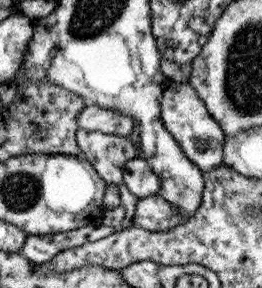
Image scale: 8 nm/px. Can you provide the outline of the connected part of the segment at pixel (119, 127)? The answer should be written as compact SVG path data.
M87 104L76 115L76 126L85 132L100 132L115 136L127 137L135 130L134 120L116 112L114 108L100 108Z

